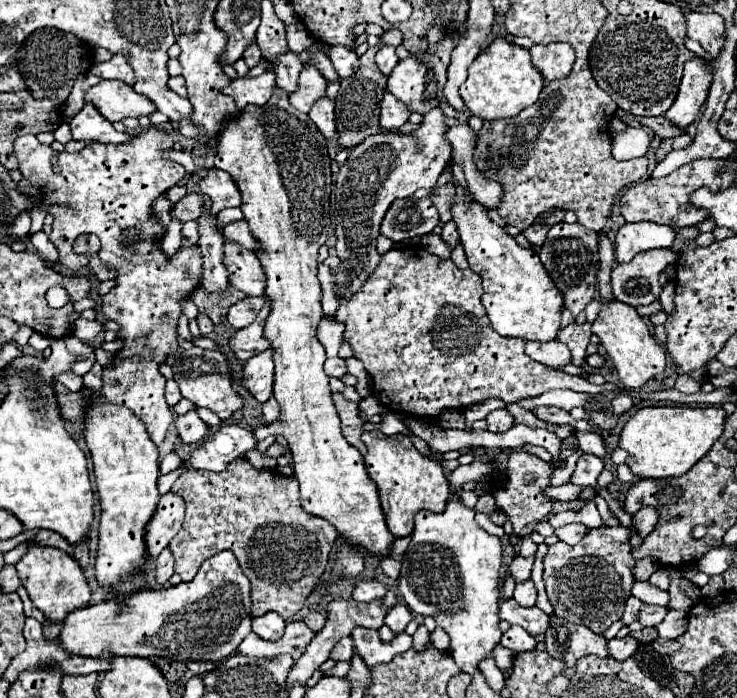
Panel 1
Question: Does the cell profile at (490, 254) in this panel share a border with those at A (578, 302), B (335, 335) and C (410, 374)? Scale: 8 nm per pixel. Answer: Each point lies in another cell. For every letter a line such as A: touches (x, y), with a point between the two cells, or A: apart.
A: touches (551, 279)
B: apart
C: touches (486, 312)

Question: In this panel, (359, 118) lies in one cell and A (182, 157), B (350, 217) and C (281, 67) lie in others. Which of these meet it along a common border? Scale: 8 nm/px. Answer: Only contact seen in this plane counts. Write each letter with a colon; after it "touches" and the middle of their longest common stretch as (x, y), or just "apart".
A: apart
B: touches (364, 140)
C: apart

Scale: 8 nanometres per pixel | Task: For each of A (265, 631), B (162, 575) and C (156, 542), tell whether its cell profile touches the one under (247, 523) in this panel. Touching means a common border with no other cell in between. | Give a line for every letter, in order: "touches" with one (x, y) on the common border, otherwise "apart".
A: touches (271, 611)
B: touches (172, 559)
C: touches (183, 517)

